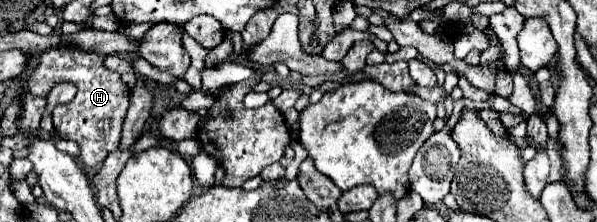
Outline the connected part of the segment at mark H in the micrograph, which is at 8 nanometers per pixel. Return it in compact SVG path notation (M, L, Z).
M59 46L49 48L39 56L29 82L28 90L36 96L46 96L54 85L61 82L71 82L77 86L77 96L69 104L57 104L53 108L53 126L55 132L79 144L79 162L85 168L99 166L111 150L119 146L123 120L129 108L131 90L123 84L117 72L105 68L105 56L97 52L85 52L77 46Z

